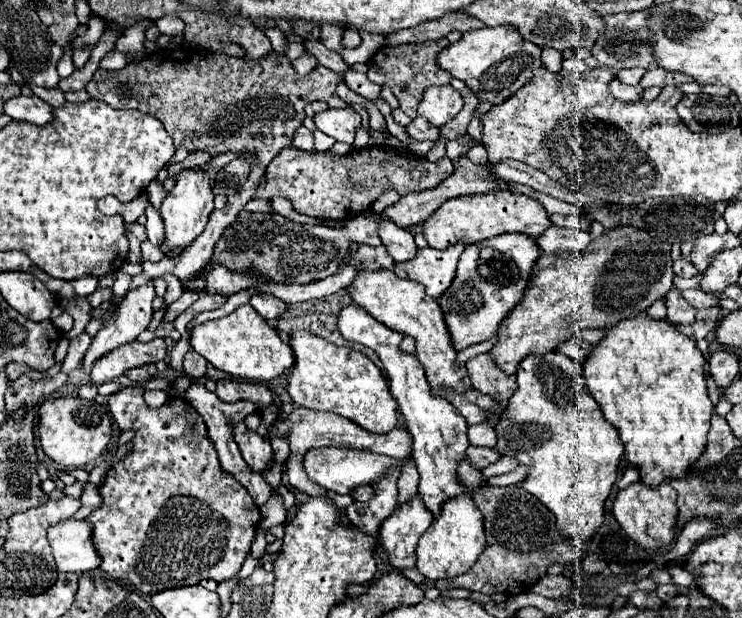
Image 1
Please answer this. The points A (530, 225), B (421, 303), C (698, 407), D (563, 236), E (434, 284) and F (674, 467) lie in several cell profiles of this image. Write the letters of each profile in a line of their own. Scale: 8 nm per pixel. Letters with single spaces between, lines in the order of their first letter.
A
B
C F
D
E

